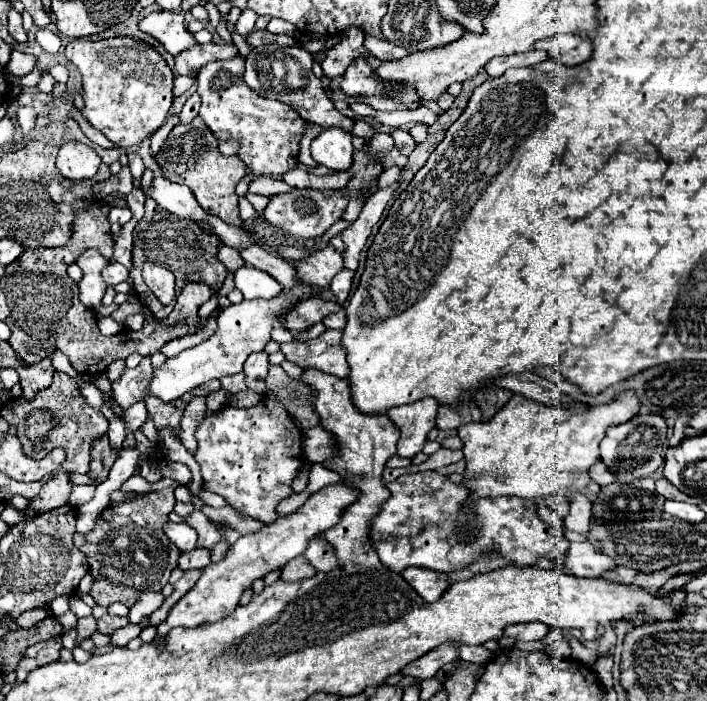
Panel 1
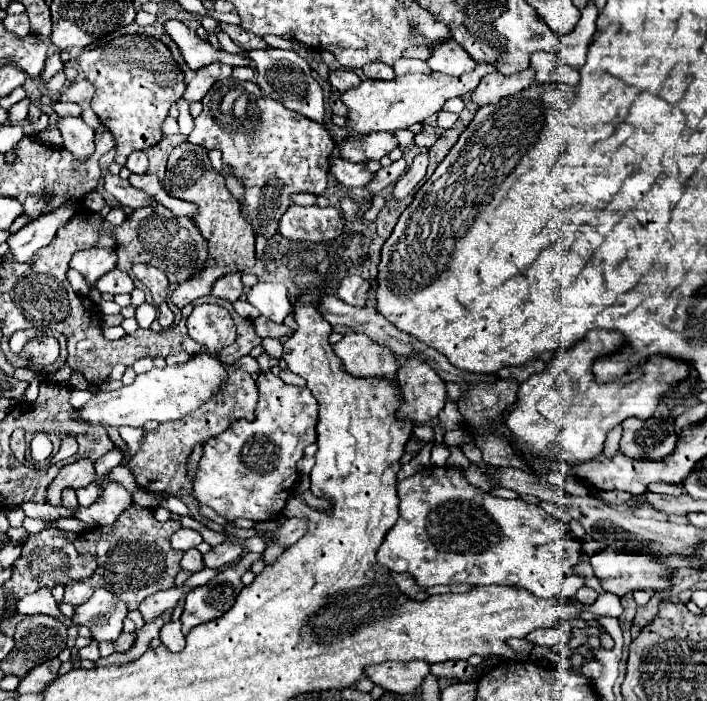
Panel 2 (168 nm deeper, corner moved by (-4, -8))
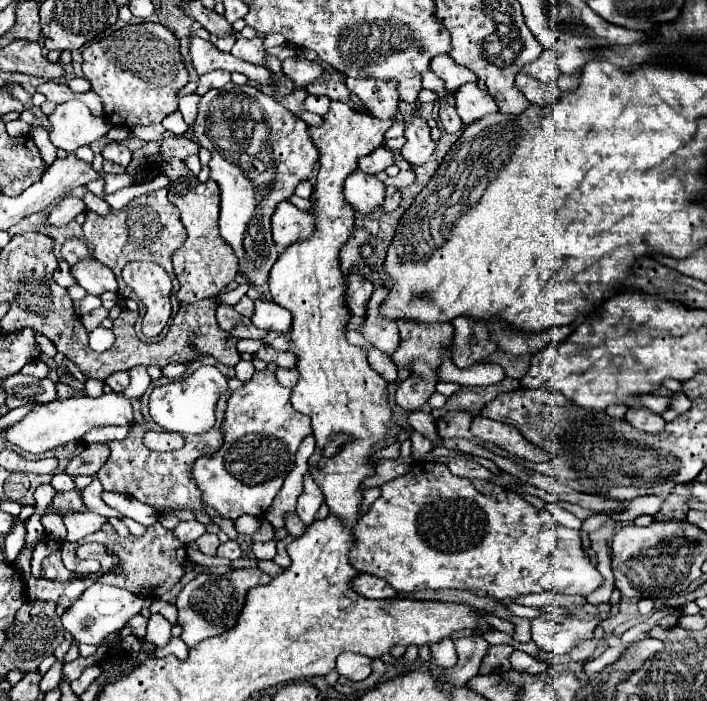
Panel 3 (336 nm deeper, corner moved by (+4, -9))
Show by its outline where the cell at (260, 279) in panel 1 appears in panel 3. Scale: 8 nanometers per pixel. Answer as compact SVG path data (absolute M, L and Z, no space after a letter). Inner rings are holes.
M254 301L256 311L252 323L262 331L280 331L290 333L292 329L292 315L288 309L282 309L274 301Z

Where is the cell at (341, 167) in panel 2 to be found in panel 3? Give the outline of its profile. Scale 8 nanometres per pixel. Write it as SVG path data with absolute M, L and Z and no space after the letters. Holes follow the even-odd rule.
M354 171L344 185L344 199L360 215L372 215L382 209L386 199L386 185L376 177Z

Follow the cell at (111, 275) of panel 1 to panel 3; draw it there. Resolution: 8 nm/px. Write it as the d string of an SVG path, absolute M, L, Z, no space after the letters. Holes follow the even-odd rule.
M84 259L70 267L72 277L80 287L84 287L90 295L102 295L106 291L118 291L114 273L96 259Z

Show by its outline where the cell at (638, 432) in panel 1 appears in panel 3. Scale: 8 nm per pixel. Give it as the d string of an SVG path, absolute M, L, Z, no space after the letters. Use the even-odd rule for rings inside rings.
M642 407L628 409L626 419L634 427L638 427L642 431L648 431L648 433L660 433L664 429L664 425L666 425L666 421L662 419L662 415L656 415L652 411L648 411L648 409L642 409Z

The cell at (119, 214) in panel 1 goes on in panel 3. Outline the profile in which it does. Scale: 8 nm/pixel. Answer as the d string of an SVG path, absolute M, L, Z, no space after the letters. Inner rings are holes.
M90 191L82 197L82 201L86 203L86 207L88 207L88 209L94 209L96 213L102 213L102 215L106 215L106 213L108 213L108 209L110 209L110 207L108 207L108 203L106 203L102 197L96 197L96 195L94 195L94 193L90 193Z

